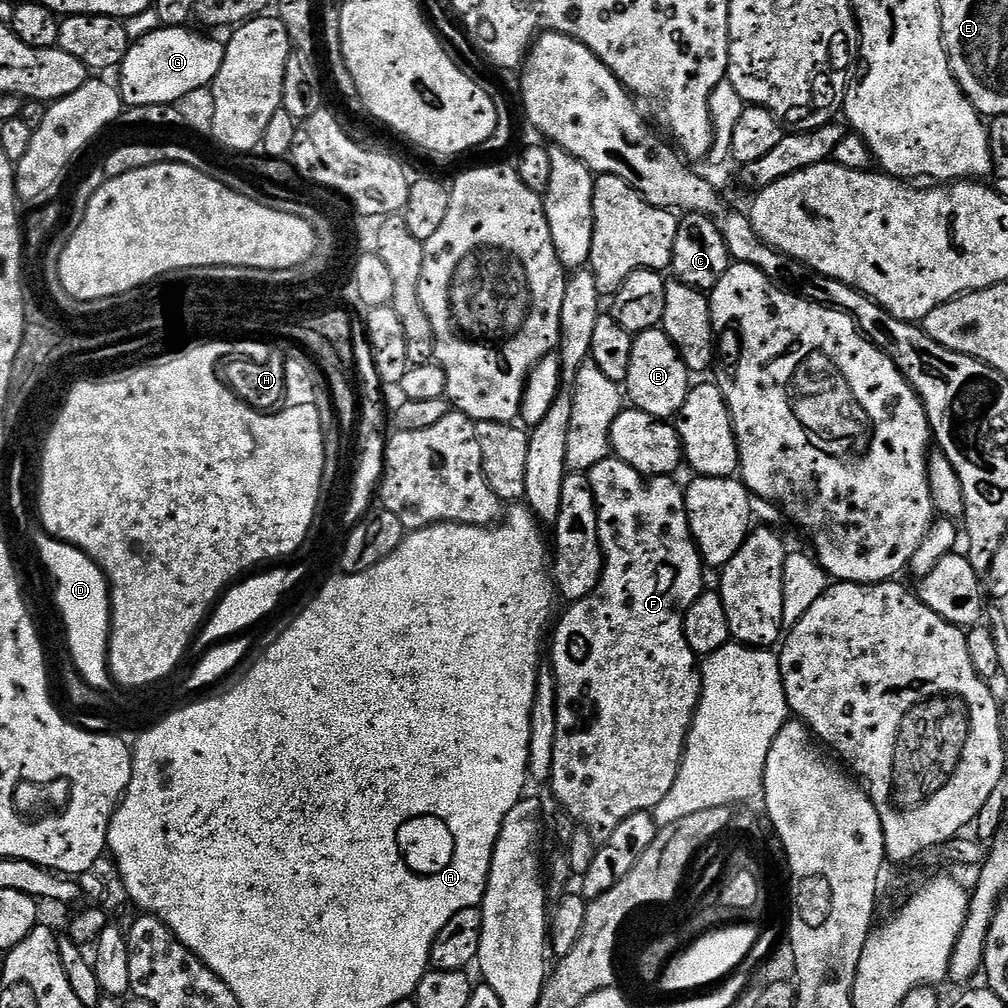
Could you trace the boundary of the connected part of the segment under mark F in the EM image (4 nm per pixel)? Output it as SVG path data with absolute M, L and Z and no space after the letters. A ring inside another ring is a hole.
M609 458L598 462L586 473L592 493L596 499L598 514L598 534L600 549L604 551L604 573L598 586L586 598L569 603L568 613L560 620L556 633L551 633L552 661L550 667L556 675L556 713L558 714L558 734L554 738L554 766L550 787L556 800L573 816L579 827L585 828L592 839L603 842L622 822L622 818L630 818L630 814L652 812L670 794L670 786L674 786L674 778L678 778L680 763L684 757L684 744L688 740L688 732L692 728L692 720L696 717L696 708L700 704L701 669L698 667L698 656L687 644L684 633L684 616L691 604L705 591L704 572L706 565L700 558L700 551L692 541L690 522L686 514L684 501L685 489L675 484L672 476L644 476L631 468L626 462Z

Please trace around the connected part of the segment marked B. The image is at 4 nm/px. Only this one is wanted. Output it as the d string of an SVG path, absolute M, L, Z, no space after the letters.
M663 327L637 332L632 338L630 370L626 381L626 396L631 407L641 408L646 414L659 420L668 420L680 415L690 391L690 373L680 352L664 333Z

